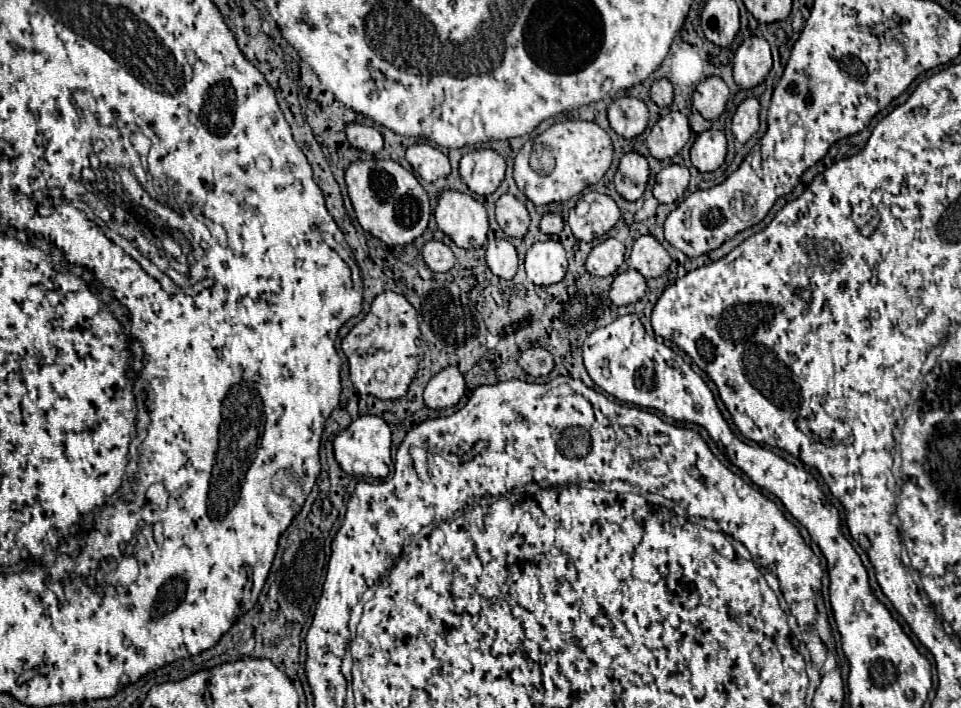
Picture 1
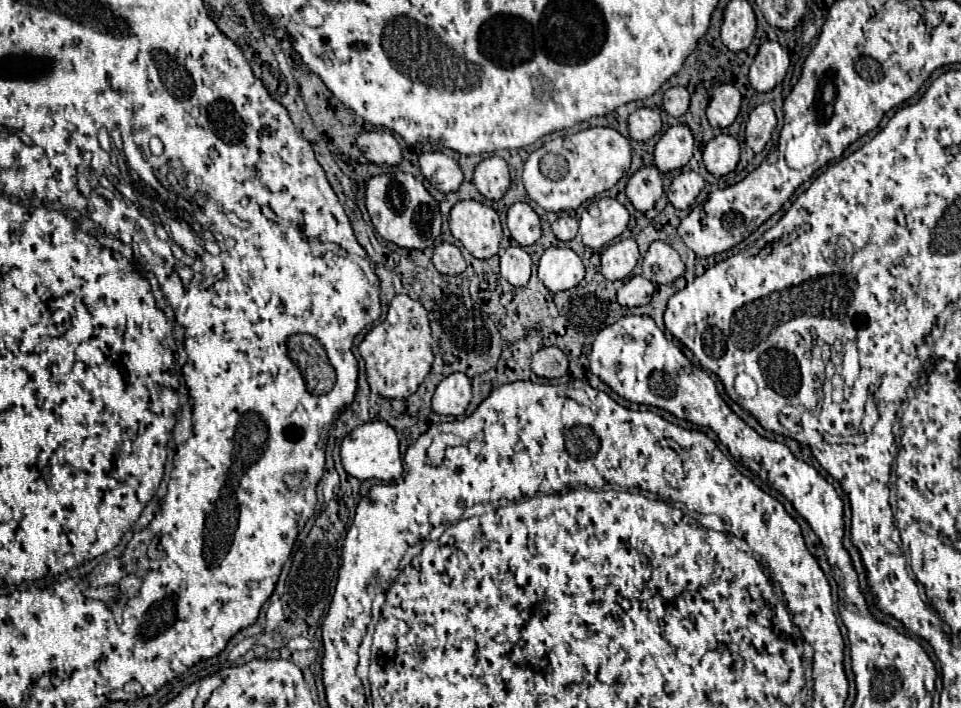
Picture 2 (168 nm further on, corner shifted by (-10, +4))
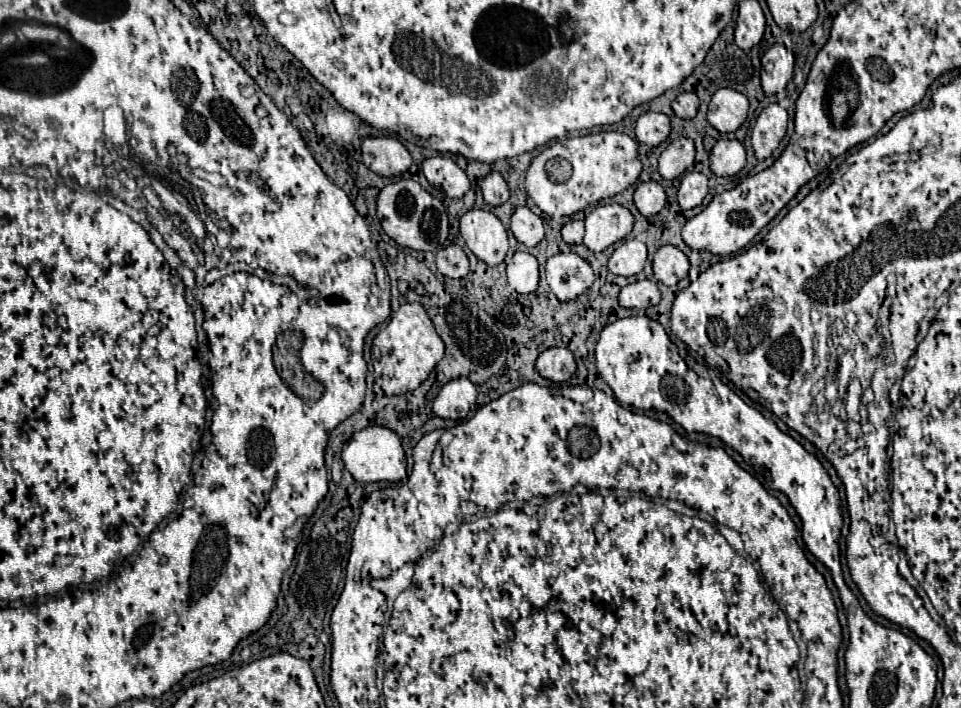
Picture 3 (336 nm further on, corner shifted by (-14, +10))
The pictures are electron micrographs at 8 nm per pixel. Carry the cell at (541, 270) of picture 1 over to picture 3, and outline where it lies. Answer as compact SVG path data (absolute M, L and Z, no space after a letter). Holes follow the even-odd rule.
M559 252L547 260L547 282L559 300L575 300L593 284L593 268L575 252Z

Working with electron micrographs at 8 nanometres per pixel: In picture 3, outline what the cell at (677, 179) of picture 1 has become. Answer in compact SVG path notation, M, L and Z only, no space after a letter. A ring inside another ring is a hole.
M687 172L679 184L679 190L677 190L677 200L679 200L679 206L683 210L689 210L689 208L695 208L703 202L703 198L707 196L709 192L709 186L707 186L707 176L701 174L701 172Z

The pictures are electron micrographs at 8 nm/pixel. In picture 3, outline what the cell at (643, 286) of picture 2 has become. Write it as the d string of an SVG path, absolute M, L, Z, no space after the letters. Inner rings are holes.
M647 278L631 282L619 292L619 304L625 308L643 310L647 306L659 304L659 300L661 300L661 294L659 294L657 284L653 280L647 280Z

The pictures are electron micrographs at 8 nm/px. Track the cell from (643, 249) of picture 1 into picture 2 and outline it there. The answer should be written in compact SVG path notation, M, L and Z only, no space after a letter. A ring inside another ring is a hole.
M657 240L649 246L643 258L643 276L655 284L673 284L685 272L679 254L665 242Z

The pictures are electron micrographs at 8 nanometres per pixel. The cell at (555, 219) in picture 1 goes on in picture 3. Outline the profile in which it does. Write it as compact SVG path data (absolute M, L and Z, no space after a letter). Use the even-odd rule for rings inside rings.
M569 220L563 228L561 228L561 234L563 234L563 240L567 244L579 244L583 240L583 234L585 234L585 226L583 226L583 220Z

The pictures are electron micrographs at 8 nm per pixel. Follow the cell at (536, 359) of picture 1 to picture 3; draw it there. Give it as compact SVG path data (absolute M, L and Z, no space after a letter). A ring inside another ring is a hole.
M565 346L543 350L535 366L543 378L549 378L553 382L565 382L575 374L575 358Z

